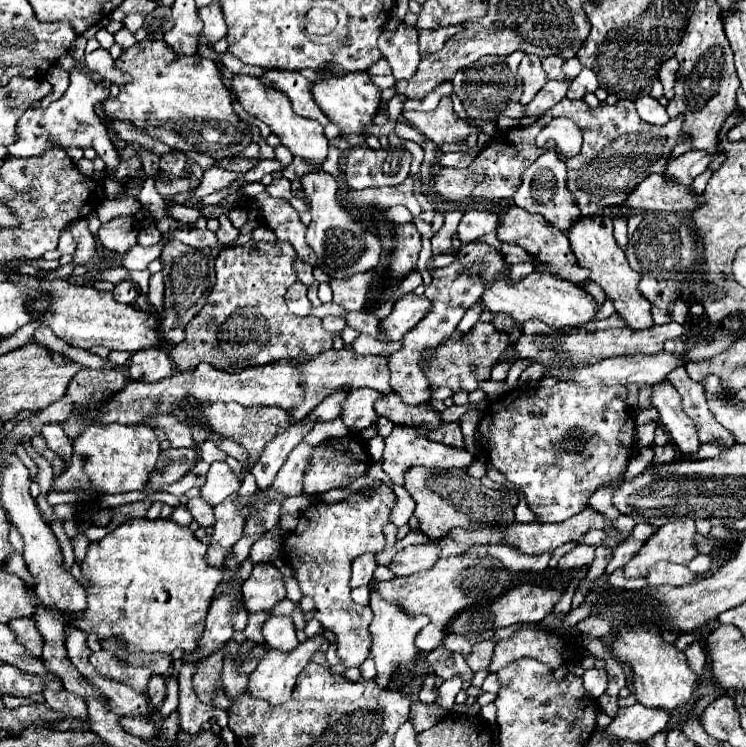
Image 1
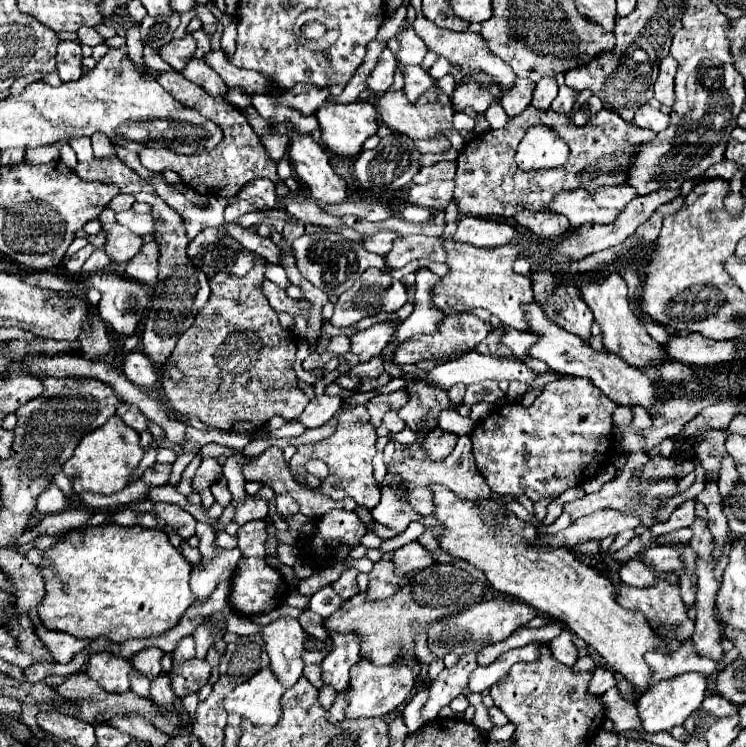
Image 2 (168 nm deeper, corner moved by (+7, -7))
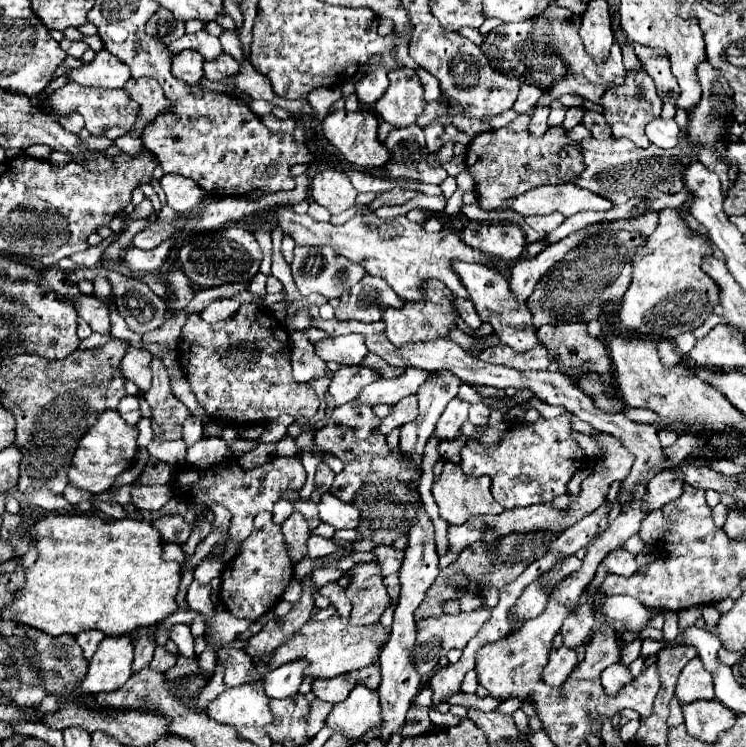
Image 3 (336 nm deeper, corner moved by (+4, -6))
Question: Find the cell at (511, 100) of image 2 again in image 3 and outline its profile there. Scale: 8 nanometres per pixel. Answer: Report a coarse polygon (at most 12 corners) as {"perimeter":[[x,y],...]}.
{"perimeter":[[521,85],[515,111],[527,113],[543,95],[539,87]]}

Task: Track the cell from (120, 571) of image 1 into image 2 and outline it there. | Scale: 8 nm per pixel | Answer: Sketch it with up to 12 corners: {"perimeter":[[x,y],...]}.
{"perimeter":[[102,524],[44,552],[48,630],[122,644],[196,602],[164,530]]}

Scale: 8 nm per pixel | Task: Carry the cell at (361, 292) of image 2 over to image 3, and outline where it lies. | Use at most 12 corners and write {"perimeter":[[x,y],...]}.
{"perimeter":[[365,275],[341,295],[337,319],[373,323],[403,299]]}

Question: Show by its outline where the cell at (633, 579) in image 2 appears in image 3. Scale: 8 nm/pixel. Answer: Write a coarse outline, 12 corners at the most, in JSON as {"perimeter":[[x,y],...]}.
{"perimeter":[[625,549],[611,551],[603,565],[615,575],[633,575],[635,557]]}

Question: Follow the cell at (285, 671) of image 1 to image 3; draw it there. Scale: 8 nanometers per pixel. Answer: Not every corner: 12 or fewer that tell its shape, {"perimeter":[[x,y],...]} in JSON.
{"perimeter":[[265,683],[229,687],[207,717],[233,727],[273,721]]}

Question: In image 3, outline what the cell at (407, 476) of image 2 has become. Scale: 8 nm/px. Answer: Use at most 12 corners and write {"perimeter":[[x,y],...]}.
{"perimeter":[[445,463],[433,497],[441,517],[463,525],[499,515],[489,477]]}

